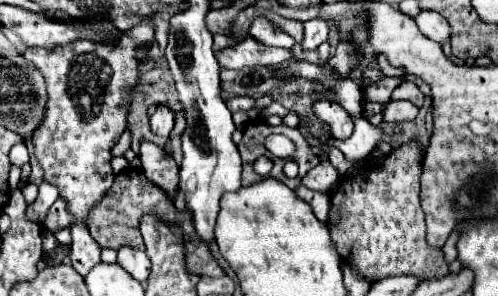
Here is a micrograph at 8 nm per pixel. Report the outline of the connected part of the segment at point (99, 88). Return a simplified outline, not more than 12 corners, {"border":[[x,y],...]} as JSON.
{"border":[[143,17],[117,45],[23,57],[47,85],[29,143],[73,215],[71,265],[101,261],[87,217],[137,87]]}

